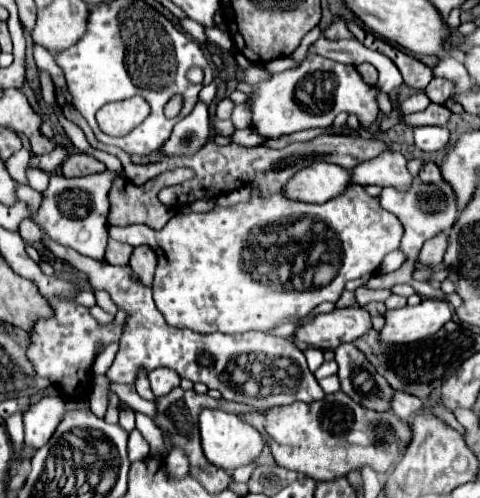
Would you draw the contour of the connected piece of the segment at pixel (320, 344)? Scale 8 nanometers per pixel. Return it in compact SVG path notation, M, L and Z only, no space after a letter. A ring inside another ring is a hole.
M358 305L334 309L332 313L320 313L312 321L300 325L292 335L292 343L300 351L310 347L334 351L338 345L358 339L370 327L370 315Z

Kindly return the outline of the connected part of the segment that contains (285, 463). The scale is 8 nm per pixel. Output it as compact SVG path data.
M344 391L326 395L316 403L296 401L292 405L270 407L262 413L250 411L240 417L260 431L280 467L312 477L314 481L346 477L350 471L360 471L362 467L386 473L400 461L408 441L412 441L412 429L404 419L396 417L392 411L376 413L364 409Z

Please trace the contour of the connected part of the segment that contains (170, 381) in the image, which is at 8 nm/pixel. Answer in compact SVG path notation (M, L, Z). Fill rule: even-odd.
M168 367L154 369L152 373L148 373L148 377L150 377L150 385L152 385L152 391L156 397L168 395L172 389L176 389L180 385L180 375Z

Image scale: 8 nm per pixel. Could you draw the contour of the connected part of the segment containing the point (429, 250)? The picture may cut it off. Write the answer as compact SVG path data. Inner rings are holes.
M438 233L436 237L432 237L430 241L424 243L420 255L418 255L418 263L422 267L436 267L438 263L442 263L442 257L444 257L444 251L446 251L446 245L448 245L448 233Z

